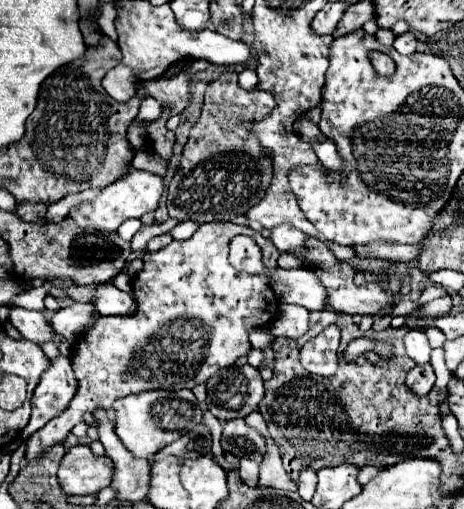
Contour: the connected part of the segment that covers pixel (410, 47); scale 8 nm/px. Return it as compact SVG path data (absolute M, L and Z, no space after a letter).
M407 31L407 33L399 35L399 37L395 37L393 47L395 47L401 55L413 55L413 53L417 51L417 39L415 39L415 35L413 35L411 31Z

